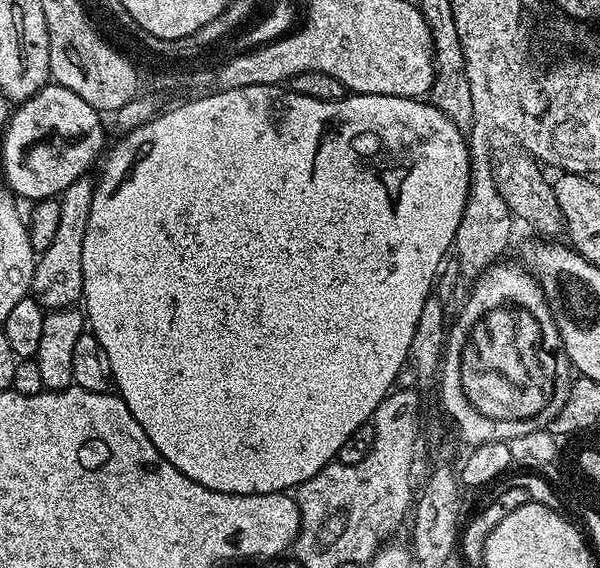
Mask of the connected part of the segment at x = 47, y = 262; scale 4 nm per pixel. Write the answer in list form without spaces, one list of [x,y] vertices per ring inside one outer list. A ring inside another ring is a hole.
[[[92,174],[82,175],[67,186],[59,196],[61,209],[60,224],[49,249],[40,252],[34,269],[30,294],[47,311],[59,311],[63,307],[75,307],[83,297],[84,281],[84,239],[88,228],[89,213],[92,207],[92,195],[96,180]]]

